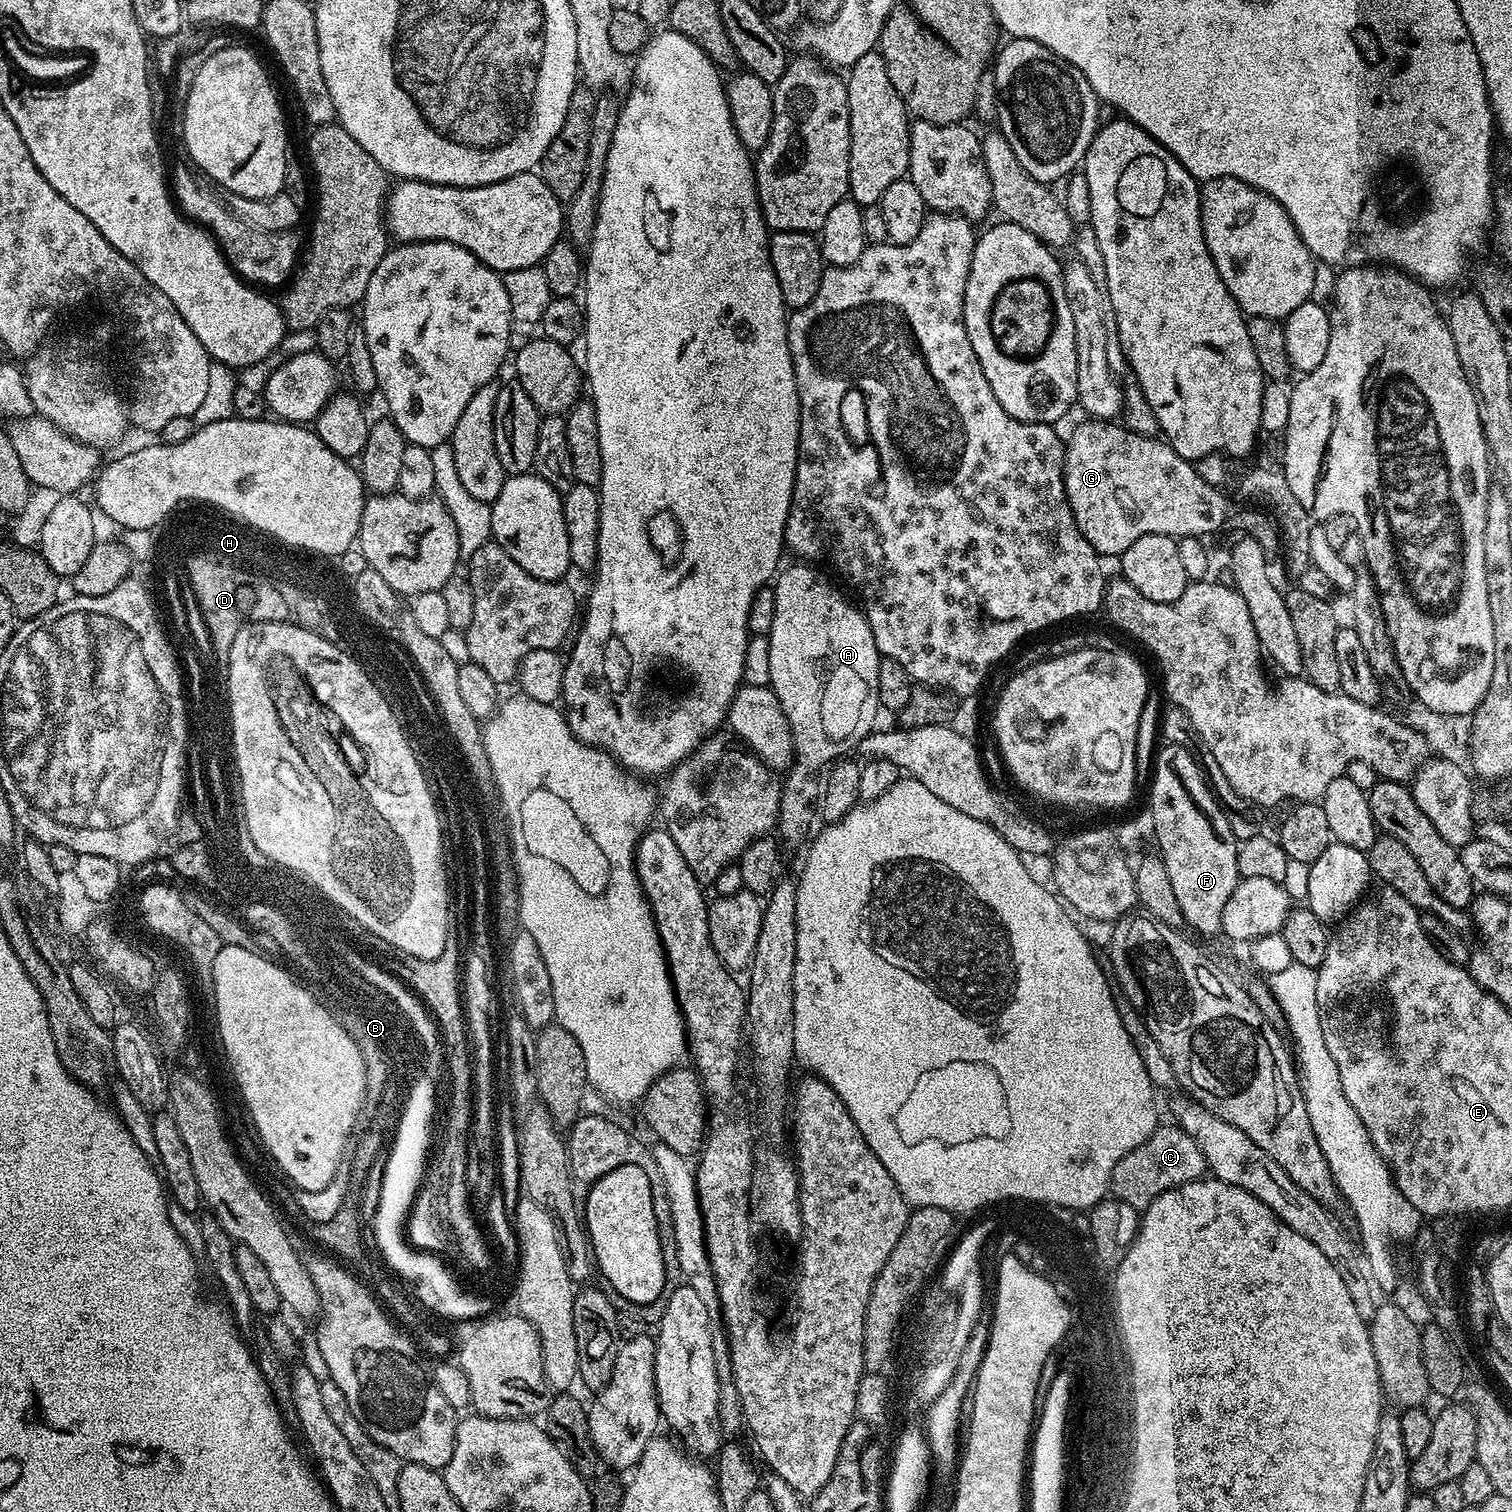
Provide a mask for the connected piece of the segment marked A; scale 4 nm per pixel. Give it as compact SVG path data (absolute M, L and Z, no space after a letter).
M792 562L788 569L785 567L783 571L775 577L774 587L772 588L774 596L774 618L773 625L767 634L769 648L769 685L772 693L778 698L778 702L782 706L782 710L788 719L788 725L792 731L792 747L794 749L794 759L791 768L787 769L786 775L782 780L780 790L780 813L776 819L775 831L780 832L779 839L785 840L788 844L805 843L804 835L808 832L808 827L812 824L812 816L814 820L814 809L818 804L818 780L816 784L816 771L827 769L833 762L847 757L851 750L859 749L860 744L868 737L870 729L873 727L872 719L875 718L876 712L881 711L880 699L878 698L878 670L880 669L881 655L878 646L874 642L874 634L870 630L870 622L864 617L863 611L855 603L852 604L848 600L844 600L844 596L819 572L819 567L813 566L808 562Z

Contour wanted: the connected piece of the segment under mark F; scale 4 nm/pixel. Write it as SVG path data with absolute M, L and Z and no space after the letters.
M1165 743L1163 747L1156 756L1156 773L1152 776L1150 811L1154 818L1154 843L1160 847L1158 855L1164 861L1166 874L1170 874L1170 886L1174 889L1174 898L1187 927L1192 927L1204 936L1217 935L1222 926L1222 910L1226 910L1230 894L1234 894L1236 884L1242 879L1236 865L1238 841L1232 837L1226 814L1222 814L1215 791L1210 787L1197 757L1191 756L1187 747L1178 744Z

